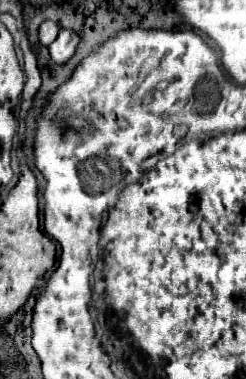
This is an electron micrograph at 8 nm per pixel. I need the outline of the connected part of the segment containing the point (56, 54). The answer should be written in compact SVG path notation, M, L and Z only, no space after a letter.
M60 30L58 38L48 46L52 60L54 60L56 64L64 64L64 62L74 54L78 42L80 42L78 34L74 34L72 30Z

